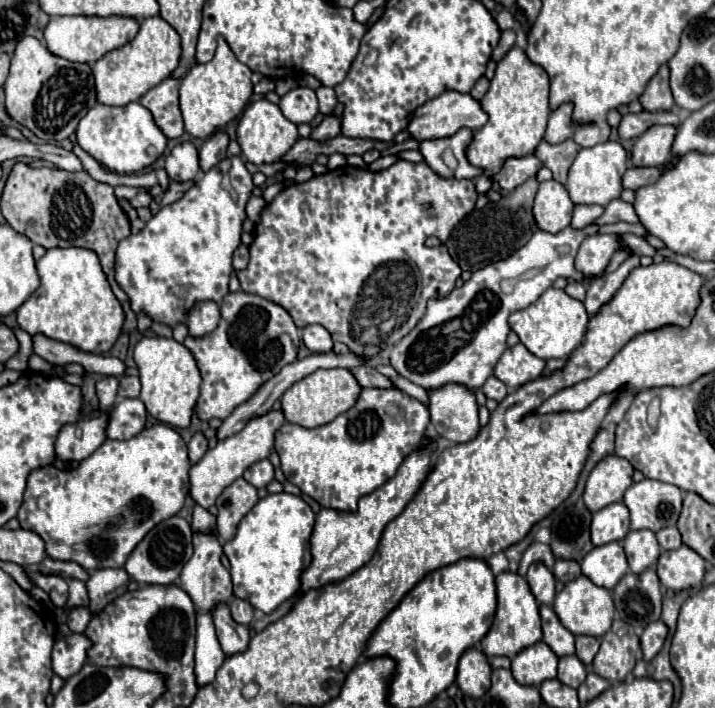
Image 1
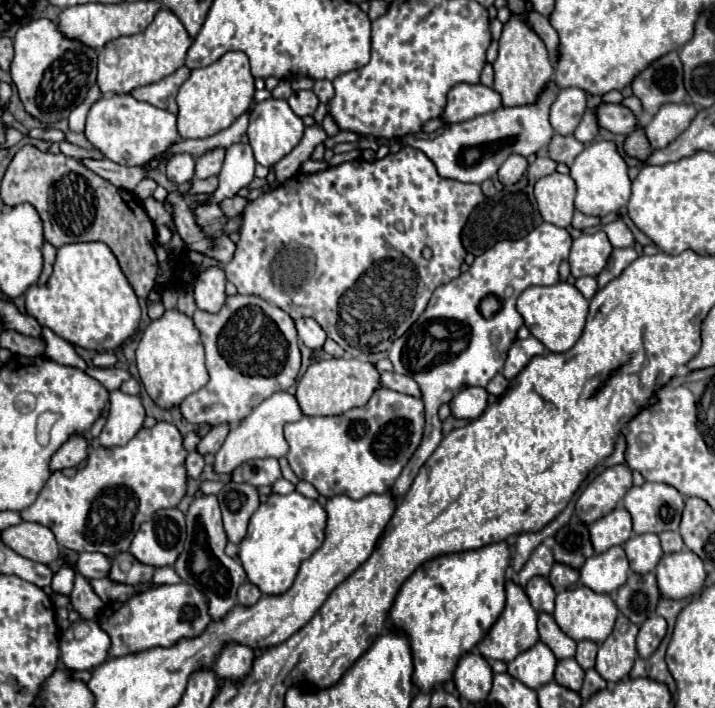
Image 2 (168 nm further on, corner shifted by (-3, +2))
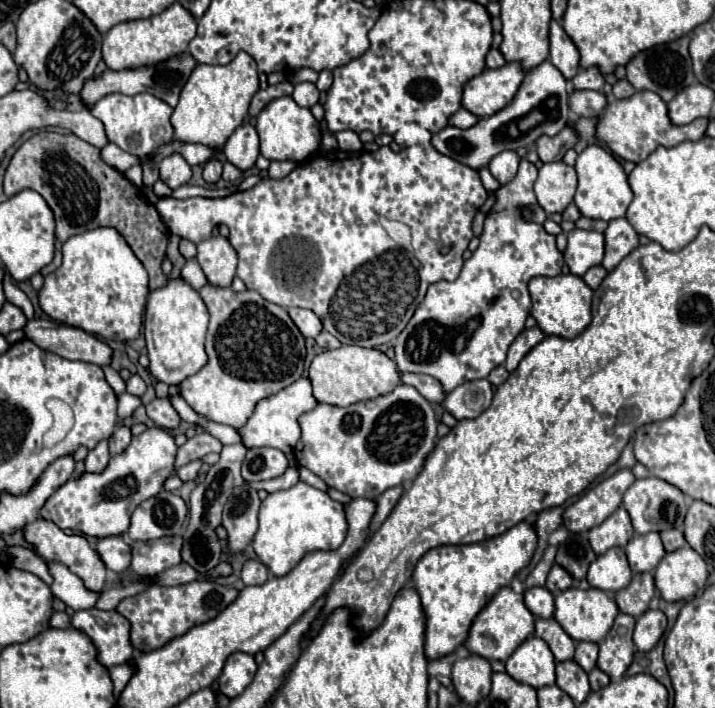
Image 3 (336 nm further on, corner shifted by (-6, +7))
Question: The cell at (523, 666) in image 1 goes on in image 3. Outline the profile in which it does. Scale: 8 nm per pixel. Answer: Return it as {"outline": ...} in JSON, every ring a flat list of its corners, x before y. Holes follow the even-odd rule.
{"outline":[[535,635,527,637,505,665,515,681,533,689,555,683,555,659,551,657,551,649,547,649,547,643]]}

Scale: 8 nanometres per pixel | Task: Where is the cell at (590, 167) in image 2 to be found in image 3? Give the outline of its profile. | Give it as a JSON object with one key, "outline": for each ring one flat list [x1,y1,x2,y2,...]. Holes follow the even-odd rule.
{"outline":[[599,145,587,147,583,153,579,153,577,163,575,163,575,171,579,177,575,205,579,207,583,217,603,219,603,221,625,217,625,211,627,211,629,203,633,201,633,193,627,183,627,175,623,171,623,167,617,163,617,159,609,151,605,151]]}

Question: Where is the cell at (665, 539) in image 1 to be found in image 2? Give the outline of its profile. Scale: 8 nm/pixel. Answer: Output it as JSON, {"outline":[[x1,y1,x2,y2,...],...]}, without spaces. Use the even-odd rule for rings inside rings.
{"outline":[[664,532,664,534,660,534,660,542,662,542,662,550,664,550,664,554,680,552,680,550,684,548,682,536,680,536,678,532]]}

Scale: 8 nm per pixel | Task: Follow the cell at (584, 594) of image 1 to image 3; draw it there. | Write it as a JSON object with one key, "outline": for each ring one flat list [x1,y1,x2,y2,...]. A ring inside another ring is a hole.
{"outline":[[569,587,555,597,555,621,573,641,593,641,593,643,601,641,609,633,617,613,619,609,615,601,611,601,601,589,591,587,583,591,579,587]]}

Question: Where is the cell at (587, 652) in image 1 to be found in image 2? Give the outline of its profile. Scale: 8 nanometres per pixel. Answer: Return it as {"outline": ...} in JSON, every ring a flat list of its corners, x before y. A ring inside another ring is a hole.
{"outline":[[580,640,574,658,578,660,578,664,580,664,584,670,588,670,588,668,594,668,596,652,598,652,596,642,592,642,592,640]]}

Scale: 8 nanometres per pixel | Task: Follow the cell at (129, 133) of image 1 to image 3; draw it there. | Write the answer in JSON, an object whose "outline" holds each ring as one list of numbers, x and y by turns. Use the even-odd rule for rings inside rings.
{"outline":[[111,93,111,95,103,97,95,105,95,109,91,109,91,113,103,121,109,141,119,145,127,153,149,155,155,151,155,147,173,139,173,127,169,121,173,109,165,101,161,101,159,97,155,97,151,93,139,93,135,97]]}

